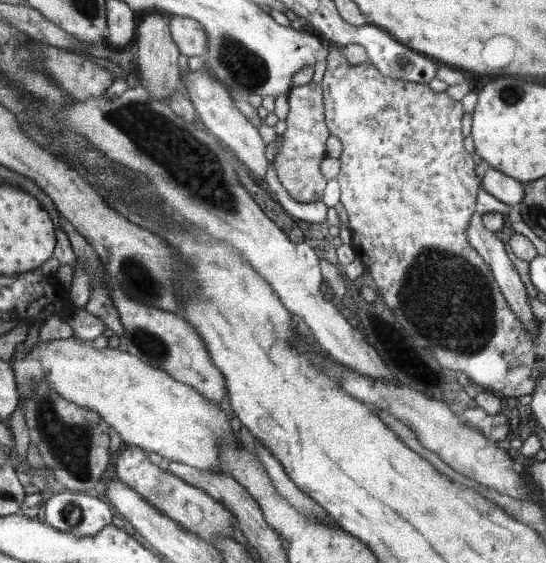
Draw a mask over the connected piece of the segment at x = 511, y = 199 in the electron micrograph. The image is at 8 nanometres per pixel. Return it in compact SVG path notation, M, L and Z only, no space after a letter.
M488 169L482 176L481 187L498 201L510 207L518 207L524 196L525 183L496 169Z

